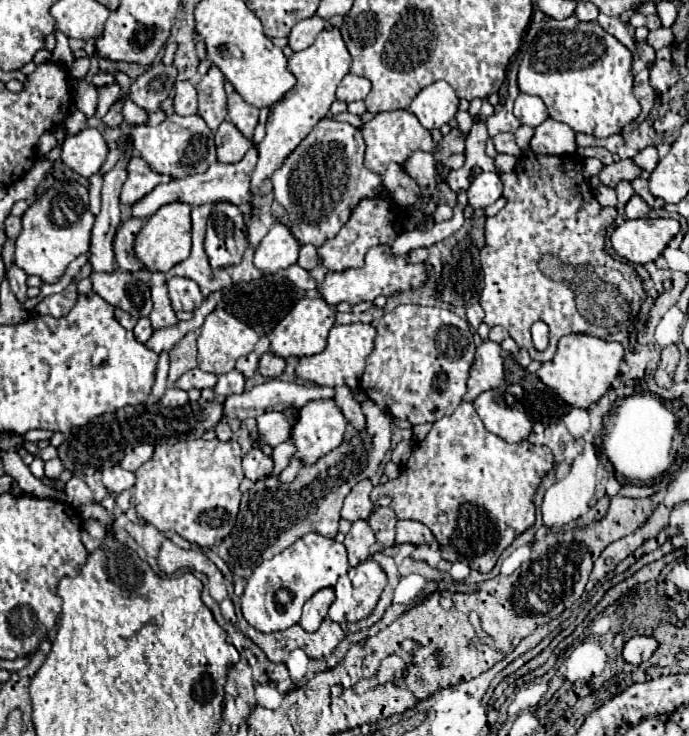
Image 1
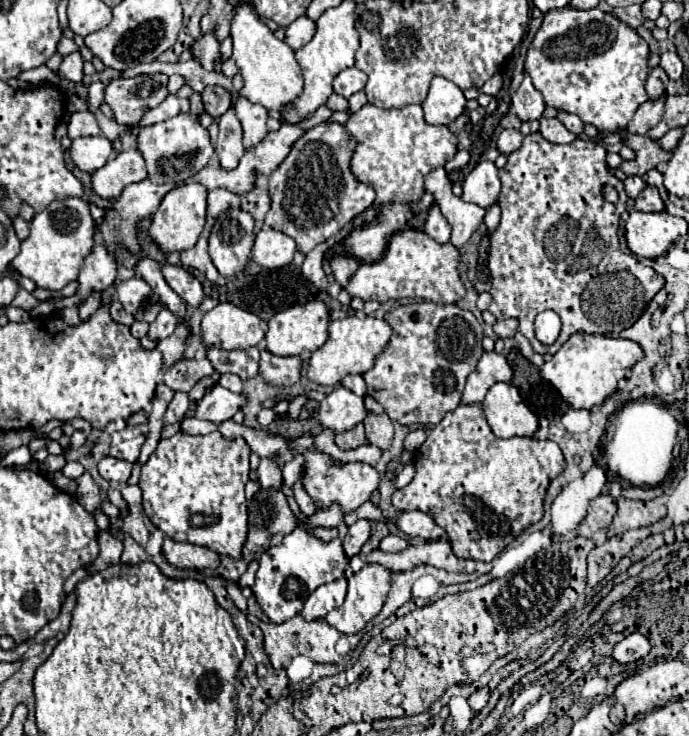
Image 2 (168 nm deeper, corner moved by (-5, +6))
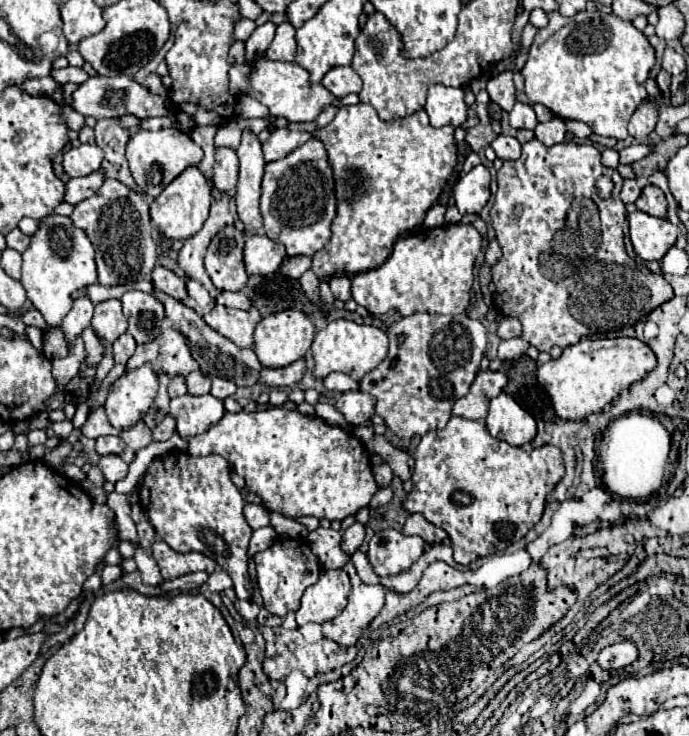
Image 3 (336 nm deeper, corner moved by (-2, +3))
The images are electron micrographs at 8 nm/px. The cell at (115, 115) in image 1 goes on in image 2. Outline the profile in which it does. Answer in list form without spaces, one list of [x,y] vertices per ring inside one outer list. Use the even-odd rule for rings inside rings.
[[[146,74],[136,78],[116,78],[104,90],[104,100],[118,124],[136,124],[140,116],[156,108],[168,96],[166,74]]]

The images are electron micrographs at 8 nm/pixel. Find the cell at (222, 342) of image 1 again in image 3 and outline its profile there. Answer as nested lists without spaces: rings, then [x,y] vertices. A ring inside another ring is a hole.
[[[215,305],[207,315],[203,315],[203,319],[211,329],[233,341],[237,347],[253,347],[255,319],[251,313]]]

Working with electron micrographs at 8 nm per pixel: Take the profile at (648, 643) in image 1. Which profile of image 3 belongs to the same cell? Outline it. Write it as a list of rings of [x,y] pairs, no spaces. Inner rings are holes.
[[[621,641],[605,647],[599,653],[597,663],[601,665],[601,669],[621,669],[631,665],[635,659],[637,659],[637,647],[631,641]]]

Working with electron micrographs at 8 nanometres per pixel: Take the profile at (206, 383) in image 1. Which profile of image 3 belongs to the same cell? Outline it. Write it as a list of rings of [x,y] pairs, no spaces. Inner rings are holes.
[[[159,373],[159,393],[157,393],[157,399],[155,399],[153,407],[149,409],[149,413],[145,415],[145,419],[143,419],[149,429],[155,429],[155,425],[169,413],[169,395],[167,395],[169,381],[171,381],[171,375]]]

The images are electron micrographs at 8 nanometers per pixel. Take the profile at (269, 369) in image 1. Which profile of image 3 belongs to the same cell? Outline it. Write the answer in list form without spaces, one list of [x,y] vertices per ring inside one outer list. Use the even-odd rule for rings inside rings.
[[[299,359],[287,367],[281,367],[281,369],[263,369],[261,371],[261,381],[263,385],[267,387],[291,387],[295,383],[299,383],[305,375],[305,361]]]

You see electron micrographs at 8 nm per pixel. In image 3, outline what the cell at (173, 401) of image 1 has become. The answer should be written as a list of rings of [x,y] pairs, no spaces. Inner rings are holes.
[[[167,415],[165,421],[161,421],[161,425],[157,425],[157,429],[153,429],[153,441],[167,441],[173,433],[175,433],[173,417]]]

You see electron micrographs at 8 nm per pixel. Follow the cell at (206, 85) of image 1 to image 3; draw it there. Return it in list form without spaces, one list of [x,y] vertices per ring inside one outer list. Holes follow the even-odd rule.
[[[241,19],[237,25],[235,25],[235,31],[233,31],[233,39],[235,41],[247,41],[251,37],[251,33],[255,31],[255,21],[251,19]]]

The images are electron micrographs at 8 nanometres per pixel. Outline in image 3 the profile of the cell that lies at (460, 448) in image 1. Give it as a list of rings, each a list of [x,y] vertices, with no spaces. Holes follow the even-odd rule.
[[[451,417],[443,429],[425,433],[413,453],[413,459],[413,491],[407,495],[403,505],[409,513],[421,513],[427,521],[447,531],[453,545],[453,557],[461,565],[469,565],[471,561],[493,553],[495,539],[497,551],[503,551],[511,543],[523,539],[525,533],[535,523],[539,523],[545,497],[553,491],[565,473],[559,447],[543,445],[541,449],[531,449],[527,453],[523,447],[511,447],[509,443],[491,437],[481,421],[469,421],[463,417]]]

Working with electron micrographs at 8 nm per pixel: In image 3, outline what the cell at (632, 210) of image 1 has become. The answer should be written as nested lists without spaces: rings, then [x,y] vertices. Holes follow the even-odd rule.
[[[647,185],[641,191],[641,197],[635,201],[635,207],[653,217],[667,217],[667,199],[663,191],[655,185]]]

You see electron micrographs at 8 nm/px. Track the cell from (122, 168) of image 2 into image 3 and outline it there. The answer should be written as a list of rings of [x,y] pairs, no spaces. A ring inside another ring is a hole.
[[[95,171],[95,173],[85,175],[85,177],[69,179],[65,183],[65,197],[63,197],[63,201],[75,205],[77,201],[83,201],[85,197],[91,197],[93,193],[97,193],[97,189],[101,187],[103,179],[105,177],[101,177],[101,171]]]

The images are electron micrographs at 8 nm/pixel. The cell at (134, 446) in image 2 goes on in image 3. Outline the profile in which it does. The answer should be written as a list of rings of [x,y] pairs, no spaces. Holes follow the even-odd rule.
[[[113,435],[97,437],[97,453],[99,455],[109,455],[109,453],[121,455],[123,449],[125,449],[125,443],[119,437],[113,437]]]

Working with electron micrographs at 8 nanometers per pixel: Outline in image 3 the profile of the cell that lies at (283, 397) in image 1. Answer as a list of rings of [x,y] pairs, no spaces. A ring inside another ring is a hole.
[[[183,395],[171,399],[169,415],[175,419],[175,431],[181,439],[191,439],[197,433],[203,433],[213,425],[213,421],[219,421],[225,413],[223,401],[215,399],[213,395]]]

